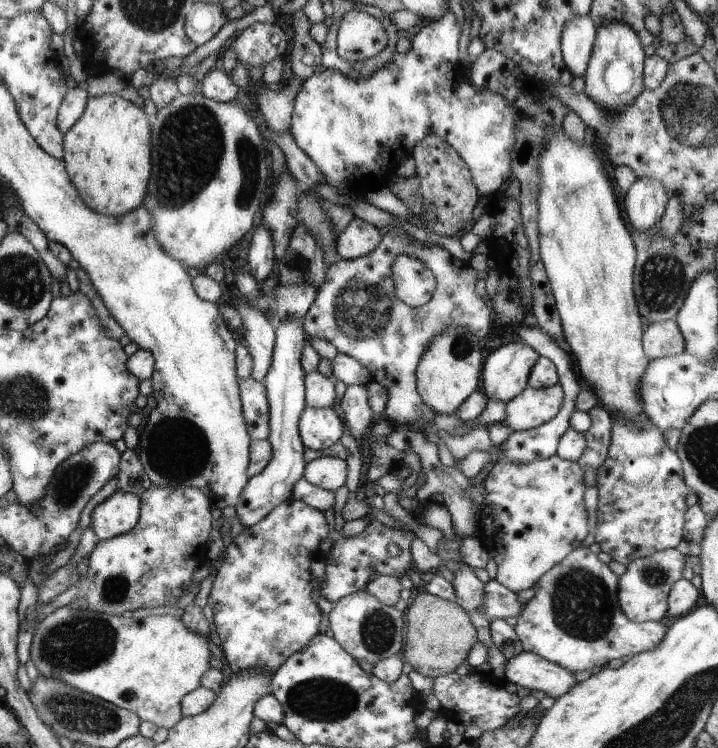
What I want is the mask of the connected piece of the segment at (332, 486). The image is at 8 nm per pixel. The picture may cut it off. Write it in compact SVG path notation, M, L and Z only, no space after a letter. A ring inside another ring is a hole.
M322 455L306 464L303 478L310 484L335 491L346 482L346 460Z

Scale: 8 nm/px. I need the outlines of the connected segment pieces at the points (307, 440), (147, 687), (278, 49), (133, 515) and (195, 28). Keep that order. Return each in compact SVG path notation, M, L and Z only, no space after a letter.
M306 407L299 420L299 433L306 450L323 452L340 442L344 426L333 408Z
M66 606L57 608L36 624L30 658L40 675L64 681L94 697L135 712L141 721L150 721L170 730L184 717L183 699L201 685L212 656L208 638L189 629L181 618L162 614L138 620L96 611L75 613Z
M255 22L245 28L236 40L233 48L238 63L242 63L246 68L250 65L263 68L263 64L282 55L288 48L288 38L276 23Z
M114 491L91 512L91 527L97 538L111 539L131 531L139 522L142 497L129 492Z
M200 3L187 15L186 33L199 46L214 38L227 20L226 11L222 7Z

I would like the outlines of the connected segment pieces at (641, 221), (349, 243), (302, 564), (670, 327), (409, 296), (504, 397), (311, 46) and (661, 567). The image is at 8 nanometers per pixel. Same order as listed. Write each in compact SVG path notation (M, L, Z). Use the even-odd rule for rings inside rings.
M638 177L622 198L628 220L639 233L656 226L670 202L666 186L656 177Z
M353 218L337 238L336 250L342 259L352 260L374 251L383 231L361 218Z
M291 499L280 503L259 523L244 527L244 530L231 540L226 548L222 566L220 570L216 570L208 602L214 613L212 631L222 646L223 661L228 674L238 674L238 671L250 667L260 667L274 674L291 655L302 651L318 635L322 612L318 604L310 598L310 564L314 552L318 550L330 527L320 510L312 508L302 500Z
M676 319L650 323L644 332L644 352L650 360L685 352L685 338Z
M403 253L395 260L396 294L411 307L428 302L435 290L435 280L430 268L418 257Z
M510 342L500 346L489 354L484 363L482 391L488 398L507 403L527 387L532 367L539 358L540 354L535 352L535 348L526 343Z
M300 10L293 14L290 22L295 33L292 38L288 70L295 76L307 79L316 73L316 69L321 64L321 46L310 37L309 30L312 24L304 11Z
M677 548L664 549L627 564L626 572L619 577L619 603L630 620L640 623L662 621L669 607L666 606L666 596L674 584L683 578L682 570L688 565L684 556Z

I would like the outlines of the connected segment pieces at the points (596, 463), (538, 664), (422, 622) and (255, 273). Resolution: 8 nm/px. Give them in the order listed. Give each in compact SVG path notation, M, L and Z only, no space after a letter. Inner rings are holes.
M594 405L588 412L591 418L591 426L583 432L587 439L586 452L576 461L582 466L583 471L596 471L606 460L611 443L611 430L613 420L611 414L602 406Z
M524 650L507 659L504 671L505 682L513 682L531 691L543 690L554 699L575 686L574 675L571 670Z
M422 592L416 596L415 602L404 611L406 616L406 646L402 657L412 665L413 670L436 678L455 671L471 652L471 647L478 642L477 628L467 610L430 593Z
M264 225L254 232L248 252L251 275L262 284L271 276L277 264L275 259L274 234Z

